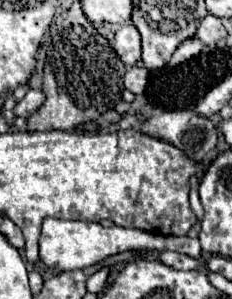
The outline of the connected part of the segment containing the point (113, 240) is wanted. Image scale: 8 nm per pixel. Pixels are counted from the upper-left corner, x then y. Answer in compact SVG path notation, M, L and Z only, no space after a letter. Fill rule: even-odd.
M44 218L42 222L42 232L40 232L40 260L50 268L50 270L82 270L86 266L98 264L108 256L114 256L124 250L174 250L182 252L194 258L202 256L202 248L198 238L186 238L186 236L158 236L150 234L144 230L136 228L104 228L102 224L96 222L80 222L80 220L58 220L58 218Z

